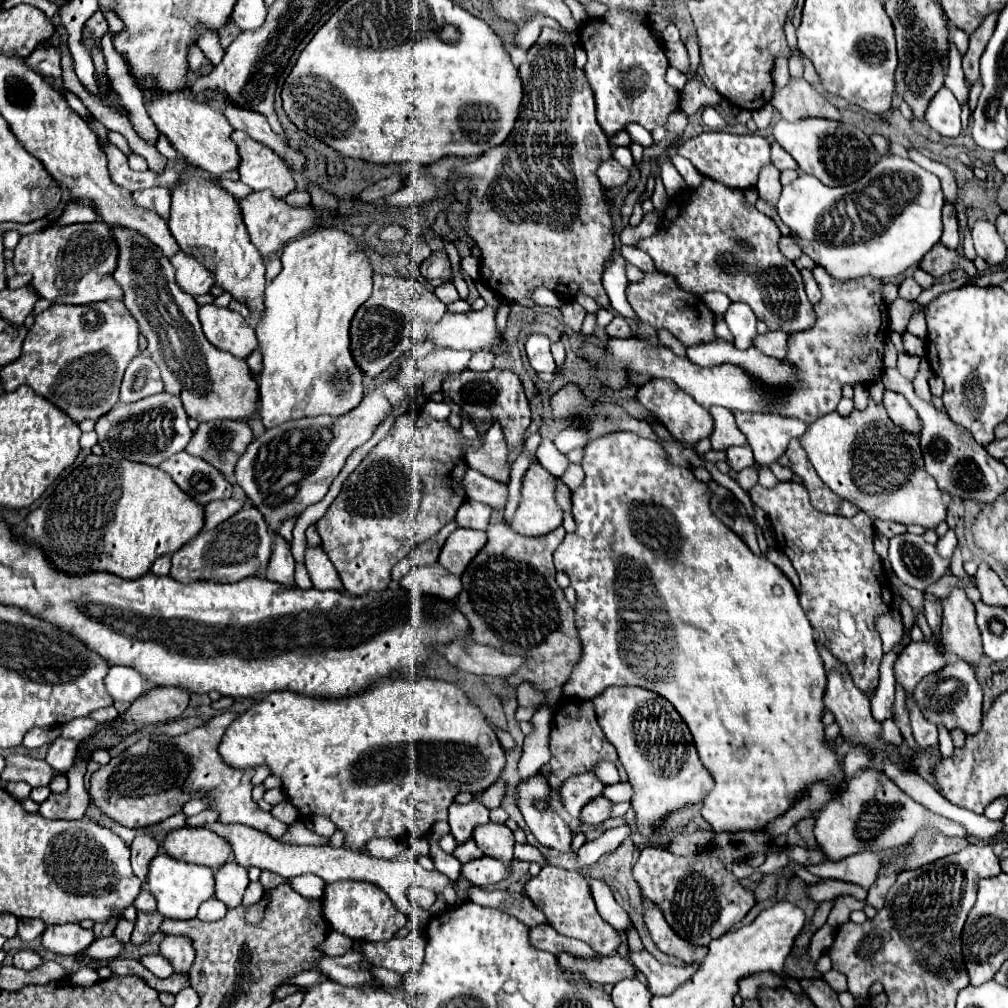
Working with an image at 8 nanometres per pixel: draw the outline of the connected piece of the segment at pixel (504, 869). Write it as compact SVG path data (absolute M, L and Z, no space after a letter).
M483 856L479 860L465 864L461 872L475 886L489 886L489 884L497 884L497 882L505 880L511 874L511 866L513 866L513 862L505 864L503 860L497 860L493 856Z

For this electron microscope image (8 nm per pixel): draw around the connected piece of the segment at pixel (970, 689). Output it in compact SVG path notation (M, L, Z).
M957 660L953 664L947 664L941 672L929 674L925 676L915 692L913 692L919 708L923 710L923 714L927 716L927 720L931 722L943 722L949 730L951 728L961 728L963 732L979 732L981 728L981 700L983 700L983 692L981 686L977 682L975 670L971 664L967 664L965 660Z

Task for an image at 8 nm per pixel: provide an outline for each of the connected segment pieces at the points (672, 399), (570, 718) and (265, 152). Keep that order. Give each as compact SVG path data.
M653 378L647 380L643 386L639 386L637 390L637 398L639 402L651 410L657 420L679 440L679 442L689 442L689 444L697 444L701 438L707 438L713 430L713 418L709 414L709 410L701 408L699 402L695 402L695 398L691 398L689 394L685 394L675 382L665 380L665 378Z
M589 700L567 702L565 706L561 706L555 712L553 722L551 722L549 750L551 750L551 760L541 768L541 772L547 778L549 786L557 792L563 786L563 780L567 780L575 774L589 772L601 760L609 760L609 762L617 760L617 750L605 738L605 734L601 732L599 724L597 724L597 718L595 718L595 712L593 712L593 704Z
M233 132L231 140L239 150L239 176L241 182L253 190L271 190L275 198L285 198L293 192L295 182L289 174L287 164L271 148L255 142L245 132Z

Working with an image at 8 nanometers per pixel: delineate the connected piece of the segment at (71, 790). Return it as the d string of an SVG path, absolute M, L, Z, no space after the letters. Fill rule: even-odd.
M83 762L75 764L69 770L69 788L63 794L51 792L49 798L40 805L39 812L45 818L53 820L81 820L89 806L89 796L83 786L83 774L85 774Z

